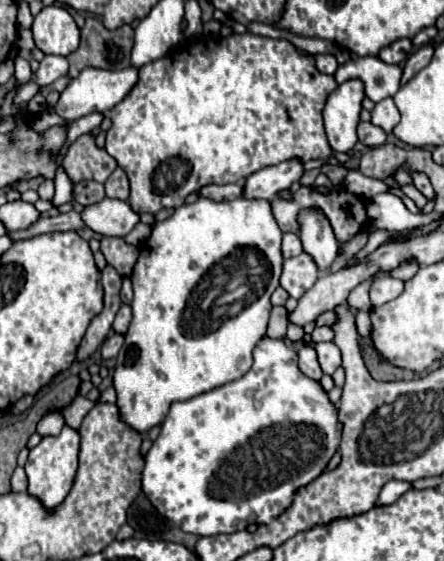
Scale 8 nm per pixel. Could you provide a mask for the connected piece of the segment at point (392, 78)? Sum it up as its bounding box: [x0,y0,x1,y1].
[335,57,401,101]

